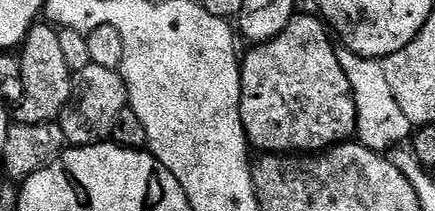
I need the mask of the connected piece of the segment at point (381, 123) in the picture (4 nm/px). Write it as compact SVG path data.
M343 46L337 47L336 55L355 97L357 141L368 150L383 154L403 145L411 137L414 123L407 119L398 100L394 99L383 63L360 57Z

